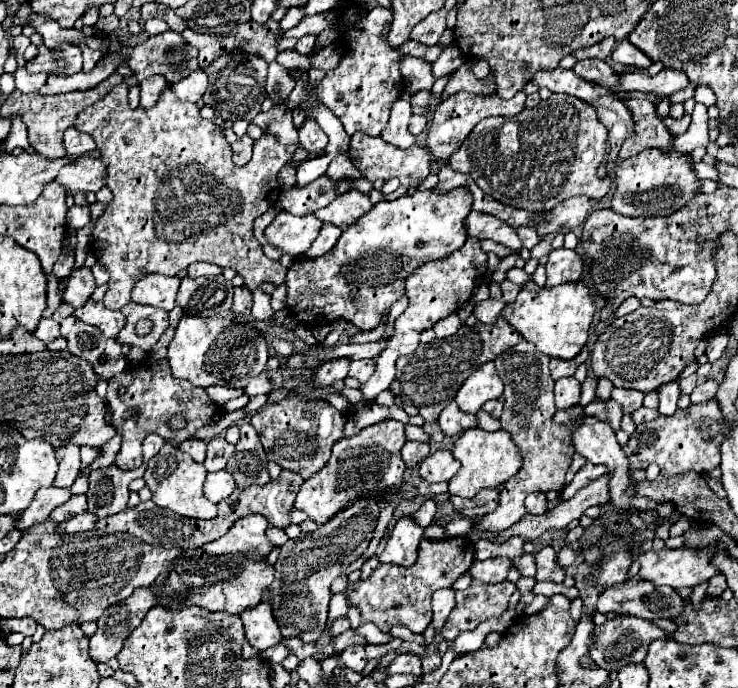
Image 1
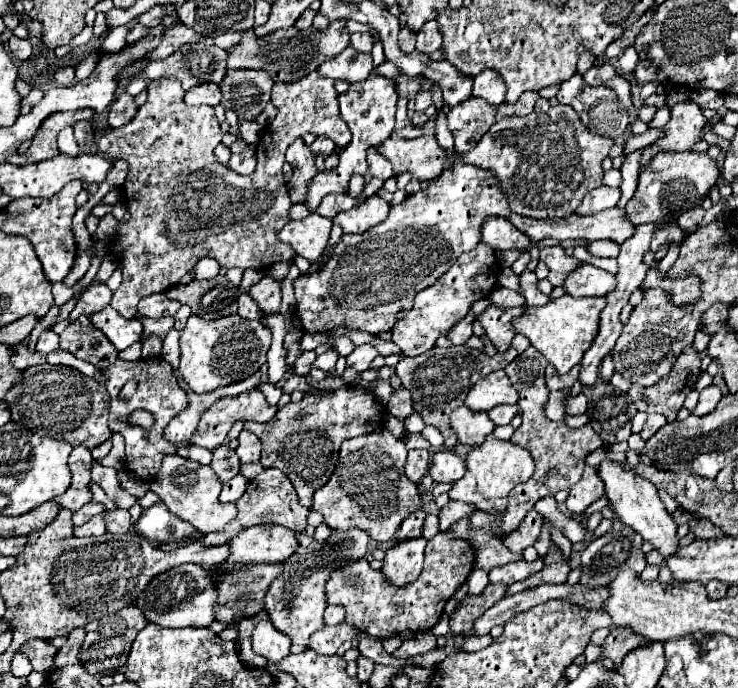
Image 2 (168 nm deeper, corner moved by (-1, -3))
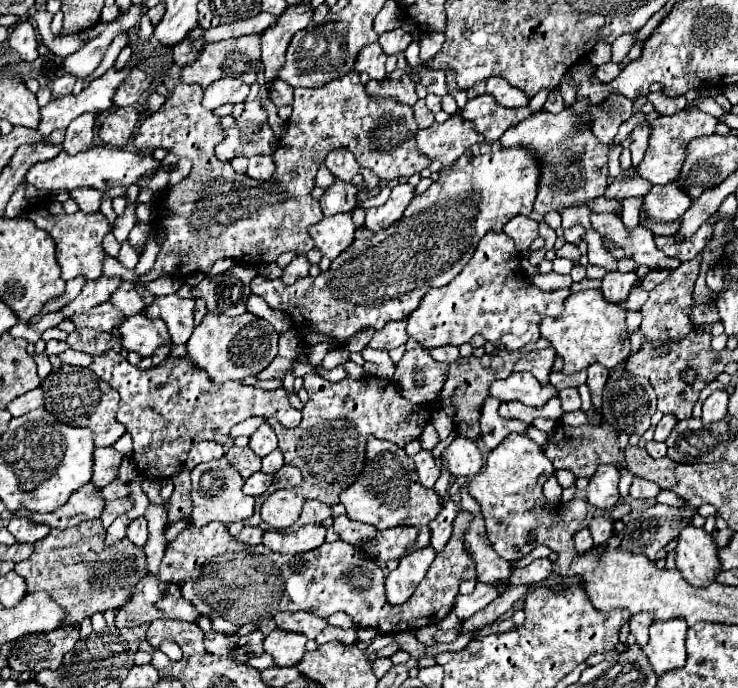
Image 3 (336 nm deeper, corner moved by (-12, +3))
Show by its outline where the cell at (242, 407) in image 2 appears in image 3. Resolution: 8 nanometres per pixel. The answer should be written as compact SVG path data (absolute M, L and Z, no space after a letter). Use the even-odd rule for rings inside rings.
M106 351L94 357L90 369L120 393L118 421L134 439L132 459L146 479L170 479L184 465L192 443L210 439L224 445L230 439L230 429L248 417L274 417L284 427L296 427L302 419L282 387L266 391L242 385L242 381L216 385L190 359L182 357L170 355L156 367L138 369L116 351Z

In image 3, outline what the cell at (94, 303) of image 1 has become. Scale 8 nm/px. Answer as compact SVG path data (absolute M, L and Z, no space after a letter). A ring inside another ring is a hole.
M144 313L126 317L120 325L122 347L128 351L138 351L142 357L154 353L158 345L170 343L168 329L160 319L148 319Z

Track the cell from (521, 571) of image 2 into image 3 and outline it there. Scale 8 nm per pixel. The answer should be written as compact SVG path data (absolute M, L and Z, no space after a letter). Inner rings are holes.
M536 559L530 565L522 567L522 569L512 569L510 573L510 583L518 585L518 583L526 583L526 585L536 585L542 579L546 579L552 571L552 561L550 559Z

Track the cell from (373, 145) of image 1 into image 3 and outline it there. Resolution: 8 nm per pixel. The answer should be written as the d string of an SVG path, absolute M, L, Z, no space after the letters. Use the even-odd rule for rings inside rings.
M452 115L444 123L434 123L430 129L418 129L416 147L430 159L438 159L444 167L452 165L468 147L484 139L468 121Z

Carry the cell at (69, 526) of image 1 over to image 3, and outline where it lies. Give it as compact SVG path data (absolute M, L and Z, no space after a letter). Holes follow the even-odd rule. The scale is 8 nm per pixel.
M120 515L116 517L116 521L106 529L106 537L104 537L104 543L106 545L112 545L116 541L120 541L124 535L126 535L126 523L128 523L128 517L126 515Z

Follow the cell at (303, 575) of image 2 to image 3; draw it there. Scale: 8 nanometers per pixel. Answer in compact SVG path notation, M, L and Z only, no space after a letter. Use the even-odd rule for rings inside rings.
M284 611L284 613L278 613L274 617L274 621L276 621L276 627L294 631L294 633L302 633L308 639L316 639L316 635L328 625L326 619L316 617L312 611L296 611L296 613Z

